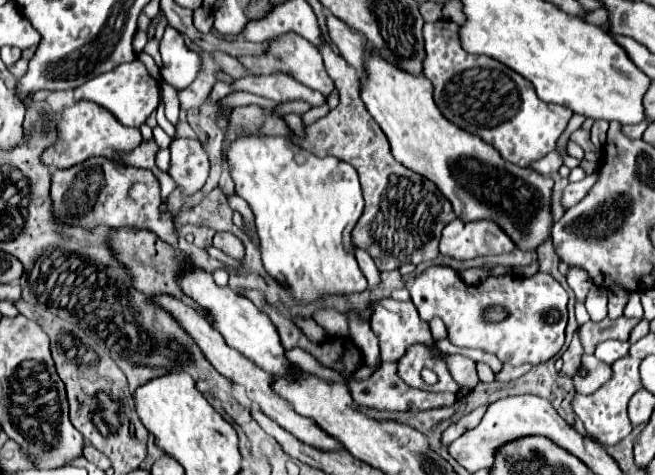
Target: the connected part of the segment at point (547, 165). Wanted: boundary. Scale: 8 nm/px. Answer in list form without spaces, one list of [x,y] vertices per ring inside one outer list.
[[[552,151],[550,155],[542,157],[540,161],[536,161],[536,163],[532,165],[532,169],[536,169],[536,171],[538,171],[538,173],[542,173],[542,175],[550,175],[550,173],[558,171],[560,167],[562,167],[562,159],[558,157],[558,153],[556,153],[556,151]]]

